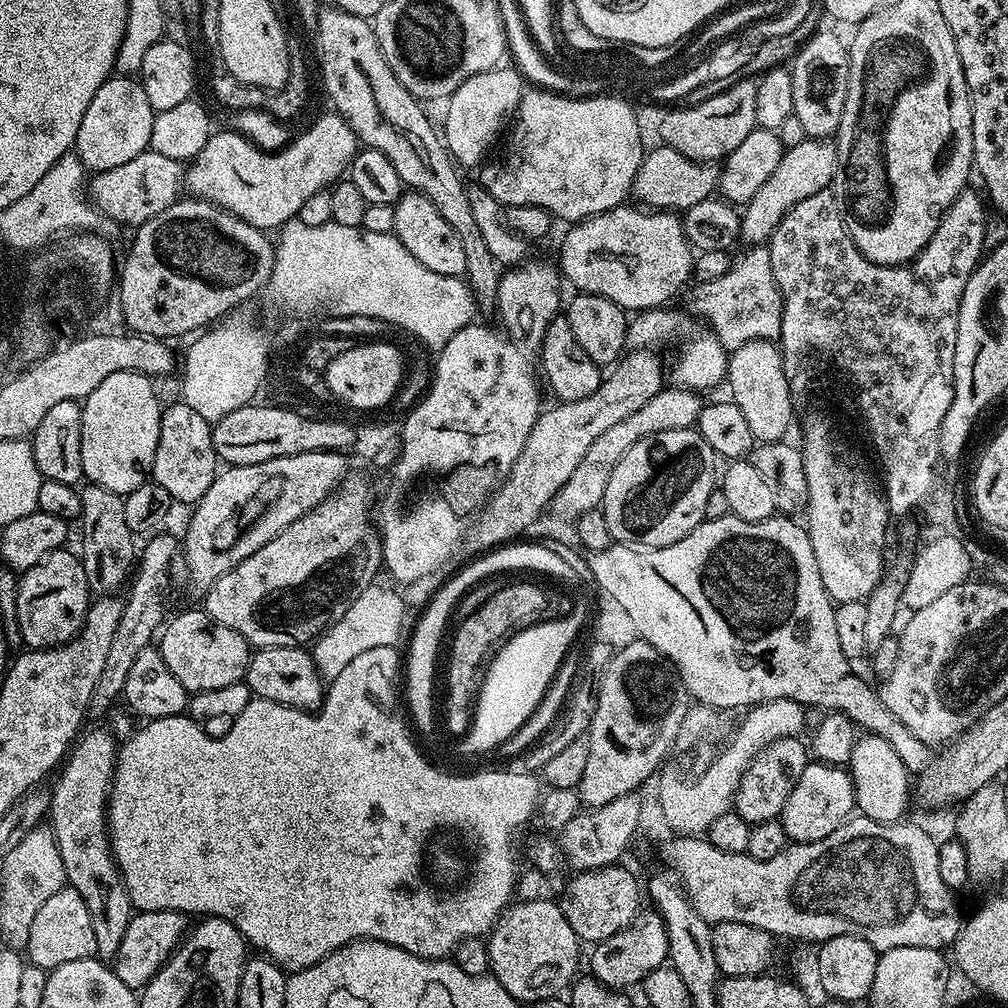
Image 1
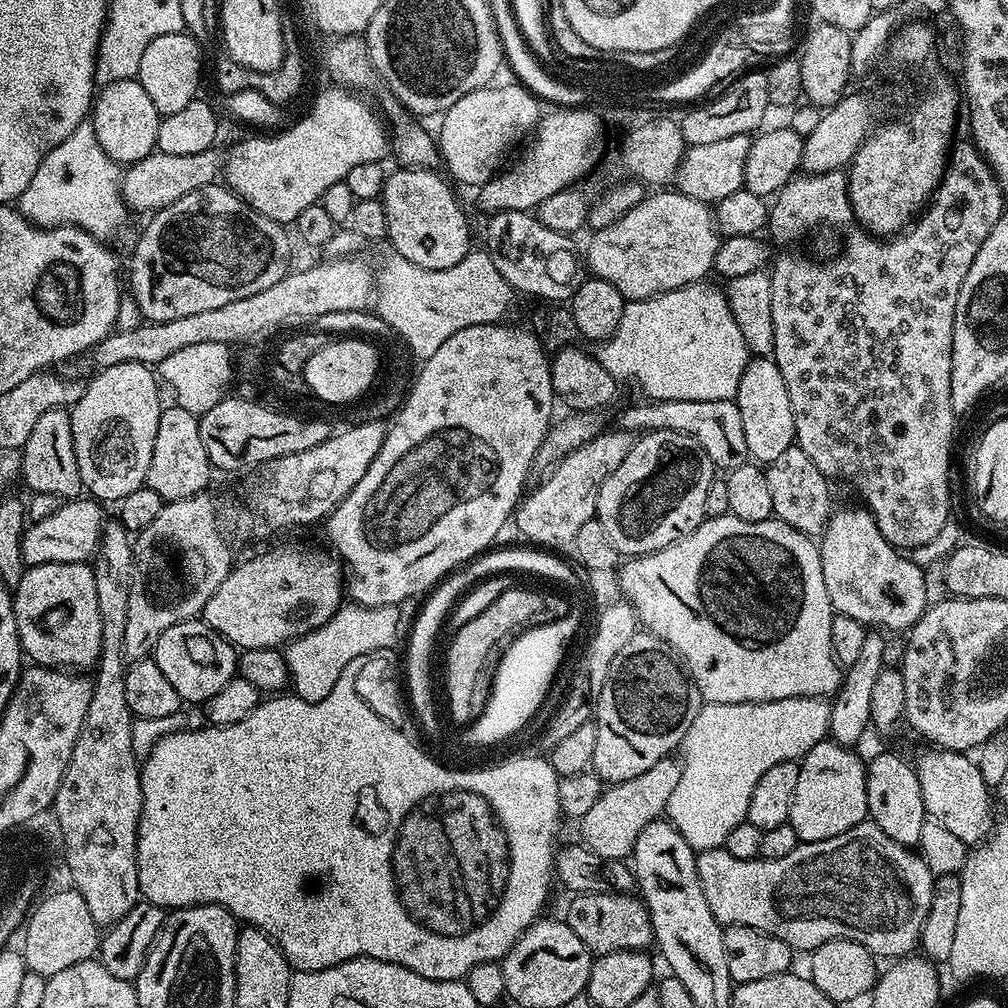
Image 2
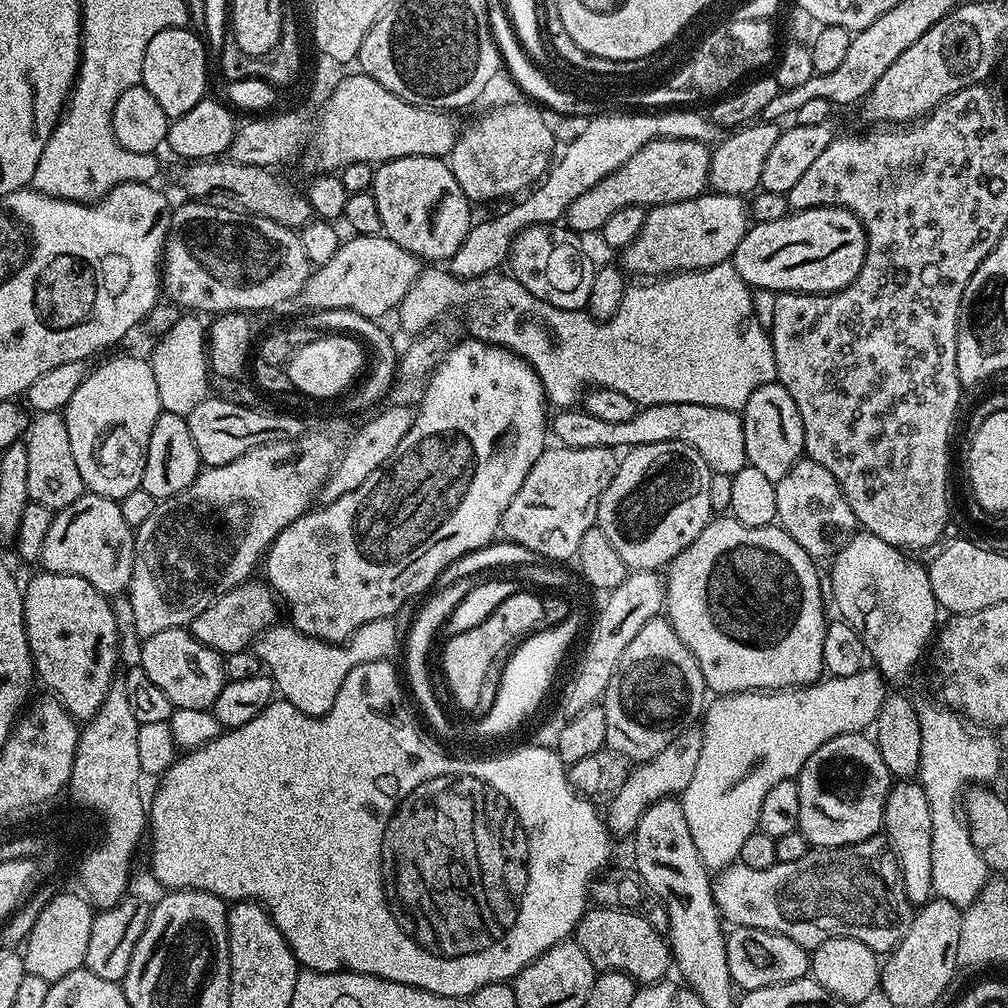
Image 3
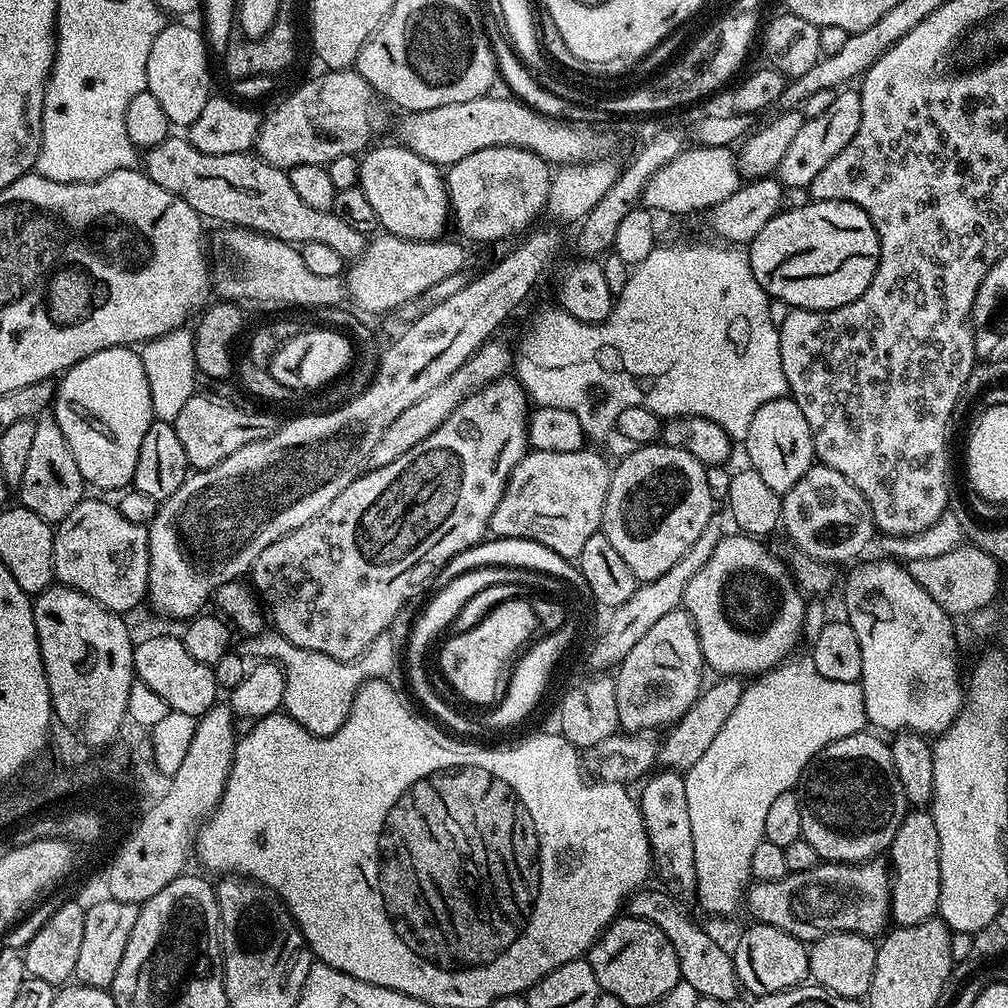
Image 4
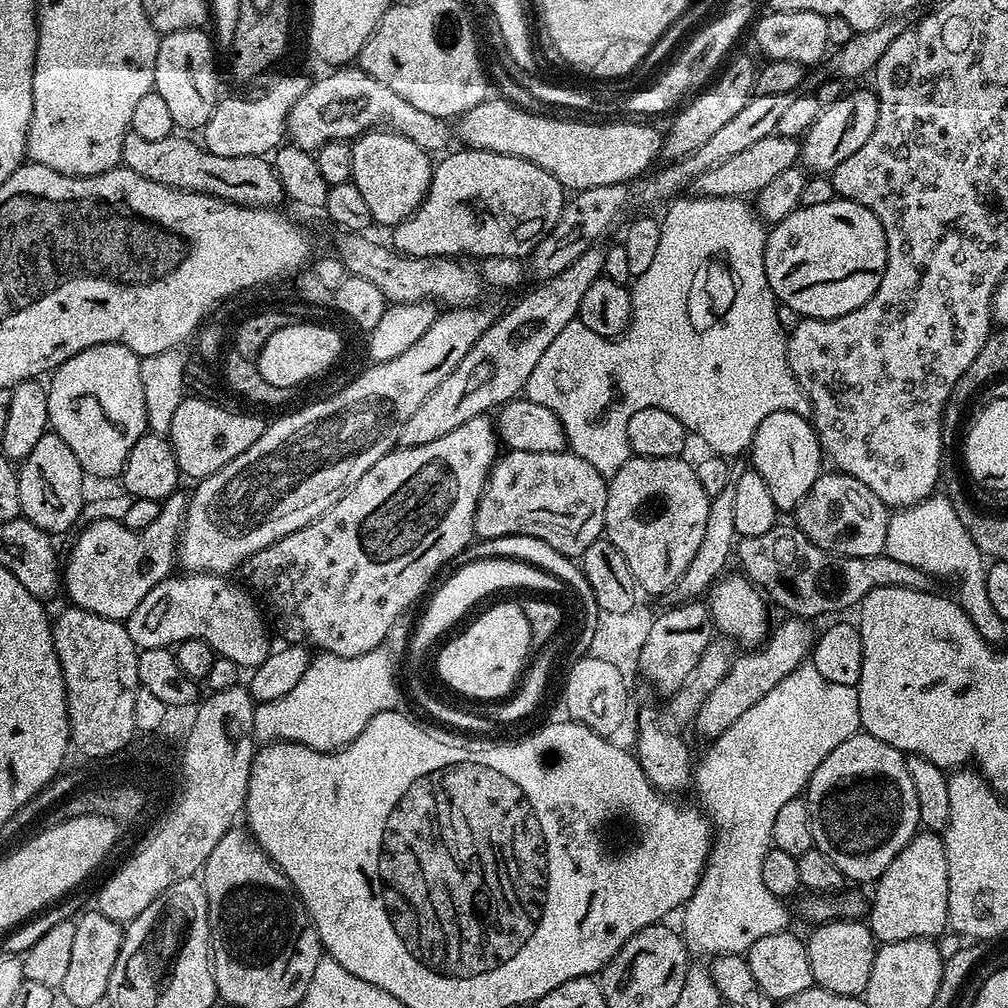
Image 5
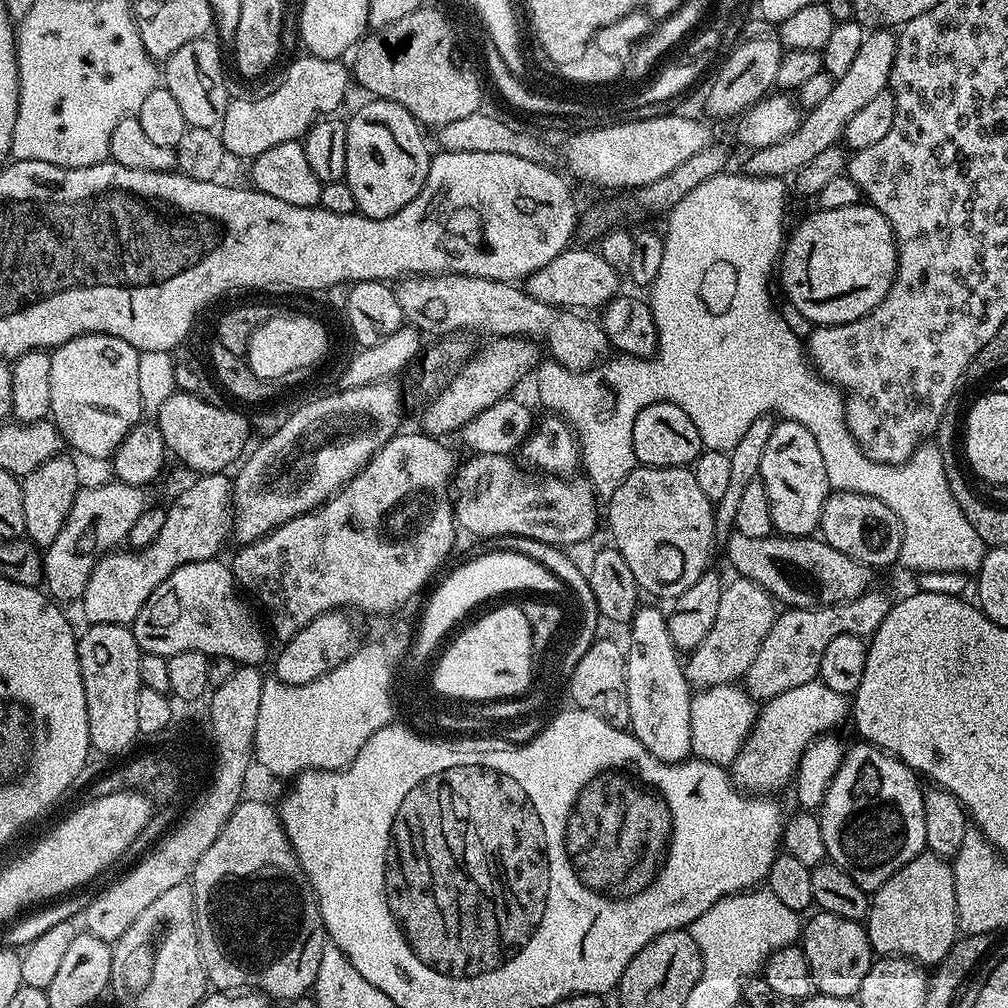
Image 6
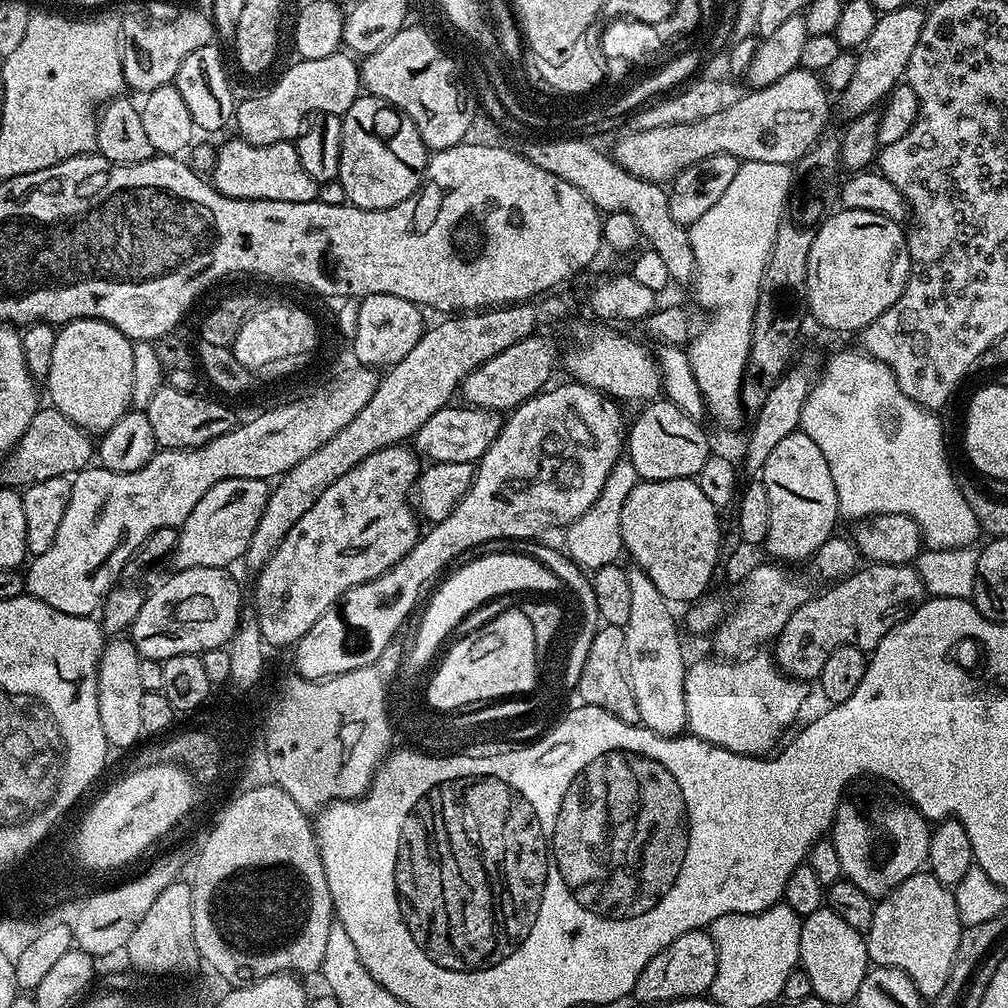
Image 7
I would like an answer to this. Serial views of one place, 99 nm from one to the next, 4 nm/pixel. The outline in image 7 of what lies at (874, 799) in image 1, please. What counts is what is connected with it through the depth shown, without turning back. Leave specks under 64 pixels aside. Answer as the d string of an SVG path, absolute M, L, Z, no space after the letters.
M927 870L916 872L906 882L875 901L874 922L866 933L868 959L882 968L902 970L914 982L921 997L942 994L954 954L958 954L961 922L958 918L956 893L949 885L938 882Z

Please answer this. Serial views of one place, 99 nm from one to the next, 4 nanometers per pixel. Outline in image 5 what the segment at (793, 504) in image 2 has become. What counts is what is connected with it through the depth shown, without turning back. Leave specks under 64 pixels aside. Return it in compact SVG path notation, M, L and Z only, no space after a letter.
M839 470L821 471L806 498L794 509L796 527L822 550L835 556L878 556L884 551L890 509L858 478Z

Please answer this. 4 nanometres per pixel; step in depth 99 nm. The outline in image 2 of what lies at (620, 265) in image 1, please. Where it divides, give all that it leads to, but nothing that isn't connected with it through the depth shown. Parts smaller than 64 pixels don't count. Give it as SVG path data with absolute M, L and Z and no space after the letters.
M656 190L653 194L645 195L634 210L622 214L618 222L605 228L595 229L591 233L592 241L586 252L586 268L593 277L605 279L614 285L615 289L624 296L625 301L645 300L651 296L660 296L670 290L678 290L687 284L698 284L704 276L713 271L715 254L720 248L722 236L717 231L716 218L713 209L698 198L690 198L675 190Z

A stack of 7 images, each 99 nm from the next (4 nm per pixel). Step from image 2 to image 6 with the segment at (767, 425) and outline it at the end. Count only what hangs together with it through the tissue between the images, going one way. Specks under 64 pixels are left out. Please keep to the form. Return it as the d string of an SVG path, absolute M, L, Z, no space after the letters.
M781 419L774 426L766 450L762 450L759 480L763 482L770 498L770 518L772 527L781 536L812 536L819 529L822 506L830 494L828 487L828 467L822 462L822 450L814 442L814 434L793 420Z

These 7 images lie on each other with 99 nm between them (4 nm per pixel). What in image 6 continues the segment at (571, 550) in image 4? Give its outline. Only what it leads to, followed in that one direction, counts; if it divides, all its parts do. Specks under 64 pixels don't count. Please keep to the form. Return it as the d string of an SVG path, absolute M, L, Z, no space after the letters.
M479 454L473 455L459 465L454 477L454 519L461 529L464 528L475 538L495 538L497 536L525 536L540 540L544 544L565 546L580 544L596 532L596 504L598 497L587 479L565 478L551 474L532 474L528 476L516 468L511 455Z

